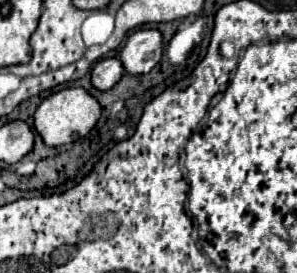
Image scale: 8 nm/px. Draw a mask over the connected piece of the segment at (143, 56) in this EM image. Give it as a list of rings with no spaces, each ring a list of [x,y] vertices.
[[[143,28],[135,30],[125,46],[119,52],[119,60],[123,62],[123,68],[127,74],[139,76],[149,74],[151,68],[161,60],[163,54],[163,38],[159,30]]]

